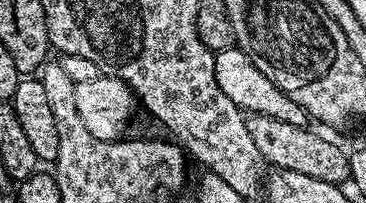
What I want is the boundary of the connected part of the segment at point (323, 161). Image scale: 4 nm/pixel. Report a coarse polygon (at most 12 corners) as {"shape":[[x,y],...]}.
{"shape":[[246,114],[270,167],[338,184],[349,154],[310,128]]}

